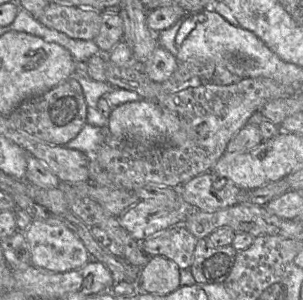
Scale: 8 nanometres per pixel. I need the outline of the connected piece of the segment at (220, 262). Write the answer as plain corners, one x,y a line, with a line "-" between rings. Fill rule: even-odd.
208,237
198,239
190,267
196,283
224,283
233,268
237,252
232,245
212,247

